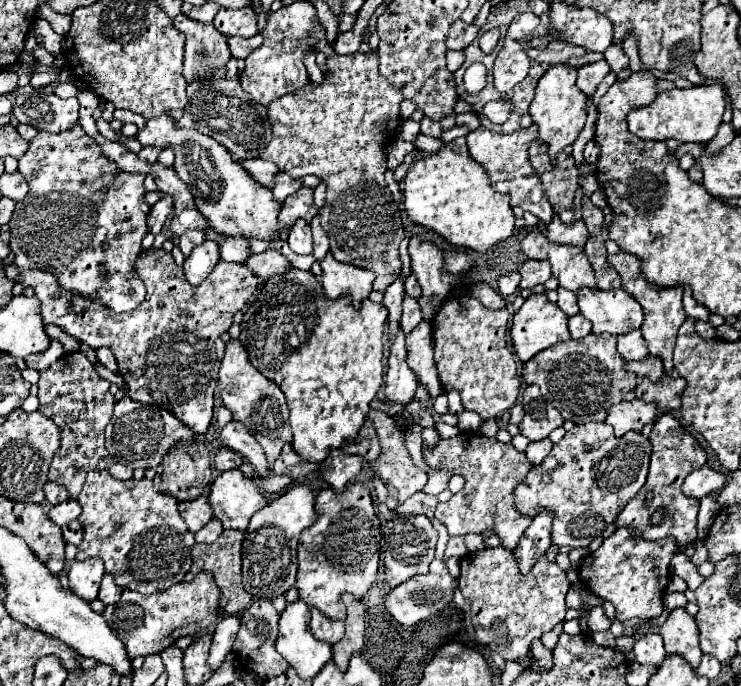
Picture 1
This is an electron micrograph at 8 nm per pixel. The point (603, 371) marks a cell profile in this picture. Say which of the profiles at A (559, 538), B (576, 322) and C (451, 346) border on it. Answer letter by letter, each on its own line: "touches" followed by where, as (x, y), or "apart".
A: touches (590, 421)
B: touches (582, 337)
C: touches (522, 379)

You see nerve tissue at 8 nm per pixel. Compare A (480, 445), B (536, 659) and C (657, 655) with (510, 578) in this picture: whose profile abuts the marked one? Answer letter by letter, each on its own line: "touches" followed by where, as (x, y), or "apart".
A: touches (505, 548)
B: touches (530, 647)
C: apart

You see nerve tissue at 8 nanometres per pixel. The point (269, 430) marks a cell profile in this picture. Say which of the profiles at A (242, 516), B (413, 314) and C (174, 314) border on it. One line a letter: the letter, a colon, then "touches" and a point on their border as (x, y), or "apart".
A: apart
B: apart
C: touches (217, 372)

